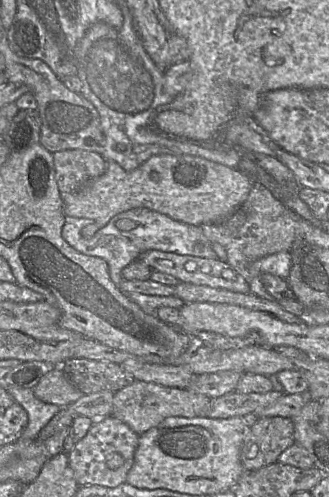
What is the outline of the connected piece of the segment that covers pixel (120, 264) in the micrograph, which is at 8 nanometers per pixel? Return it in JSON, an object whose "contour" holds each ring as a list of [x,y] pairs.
{"contour":[[[137,207],[120,212],[112,217],[105,226],[99,228],[92,238],[85,239],[81,235],[81,230],[84,226],[93,223],[95,223],[93,219],[66,216],[62,237],[75,250],[85,255],[104,259],[108,264],[111,280],[119,287],[124,280],[122,270],[148,250],[218,259],[211,242],[204,235],[200,226],[174,220],[148,208]]]}

